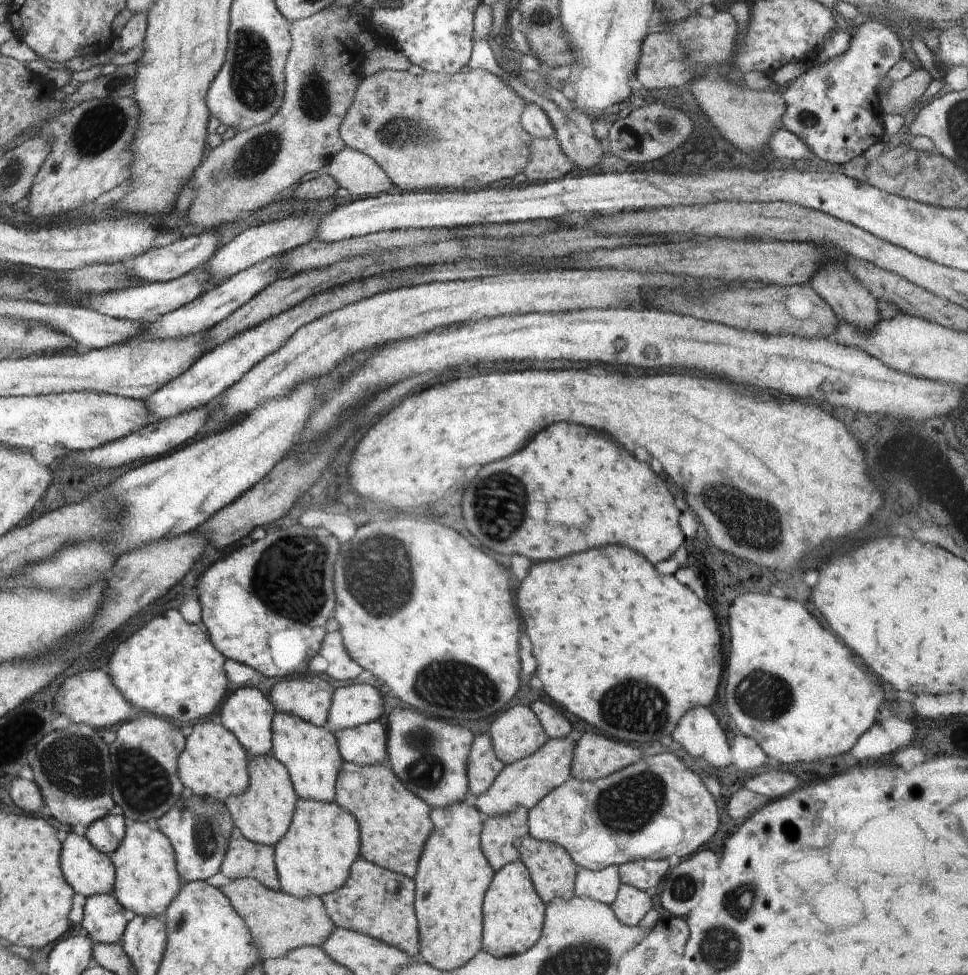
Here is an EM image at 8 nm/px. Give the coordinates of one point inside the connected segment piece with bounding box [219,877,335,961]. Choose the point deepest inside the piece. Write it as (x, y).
(279, 923)

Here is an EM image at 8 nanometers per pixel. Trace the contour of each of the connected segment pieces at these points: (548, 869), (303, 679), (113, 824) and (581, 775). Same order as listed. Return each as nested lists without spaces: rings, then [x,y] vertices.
[[[528,834],[521,839],[514,840],[514,848],[518,849],[521,861],[528,869],[532,884],[544,904],[550,904],[550,900],[554,898],[560,897],[562,900],[568,900],[575,895],[575,878],[578,874],[578,866],[574,864],[570,854],[562,846],[550,841],[532,838]]]
[[[318,675],[284,678],[275,684],[269,700],[275,712],[286,712],[324,727],[327,724],[334,688]]]
[[[110,814],[90,824],[85,832],[86,838],[98,852],[110,855],[121,847],[126,834],[127,820],[122,815]]]
[[[585,732],[574,746],[571,776],[583,781],[597,780],[634,764],[640,756],[640,750],[630,743]]]

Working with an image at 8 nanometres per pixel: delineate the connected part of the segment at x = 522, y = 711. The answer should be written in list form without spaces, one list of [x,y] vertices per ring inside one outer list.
[[[514,706],[492,722],[490,732],[494,754],[505,765],[534,754],[548,736],[528,706]]]

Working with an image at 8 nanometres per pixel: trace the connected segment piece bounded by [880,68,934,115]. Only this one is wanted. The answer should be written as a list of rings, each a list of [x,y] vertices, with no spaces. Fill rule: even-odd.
[[[924,69],[912,72],[910,77],[894,84],[880,102],[881,114],[908,114],[914,110],[918,98],[925,93],[934,79]]]

